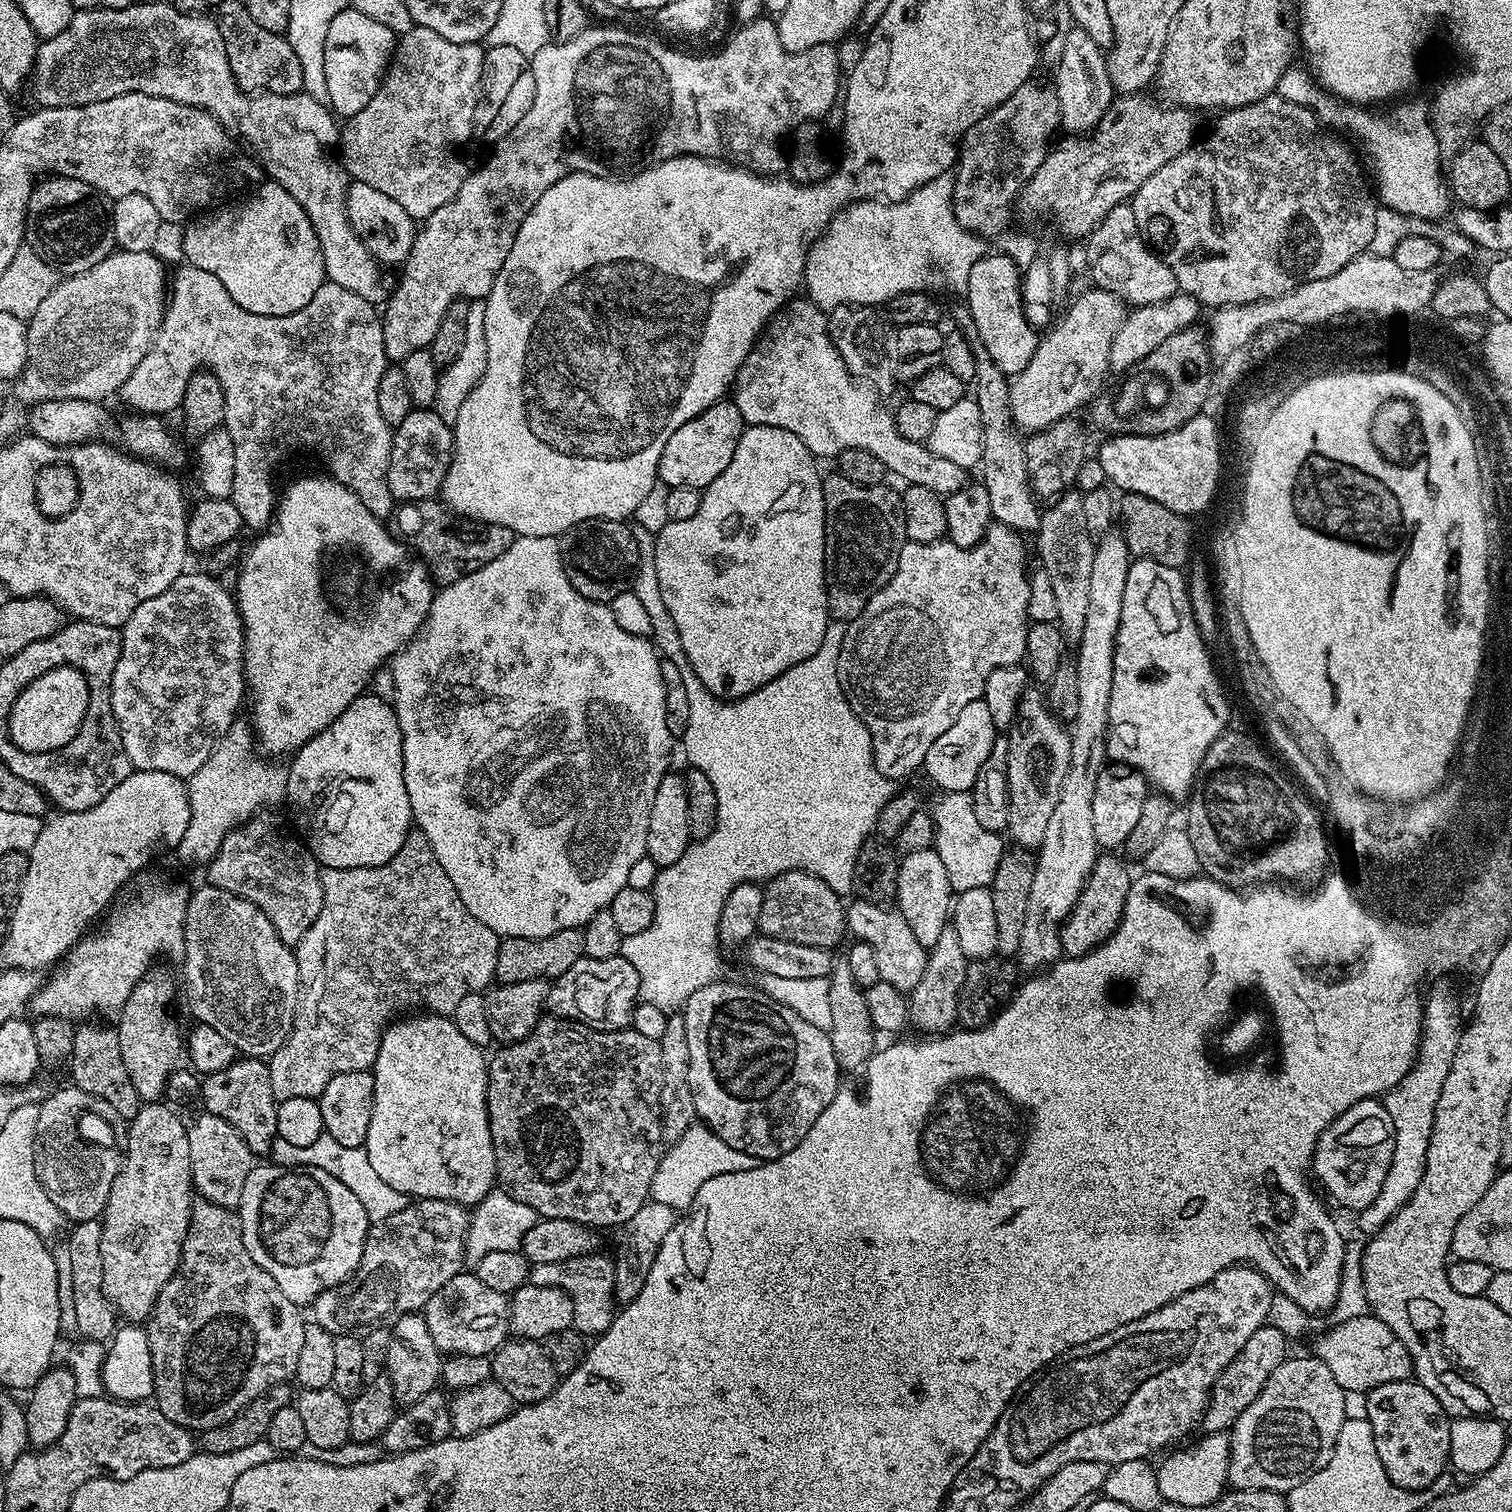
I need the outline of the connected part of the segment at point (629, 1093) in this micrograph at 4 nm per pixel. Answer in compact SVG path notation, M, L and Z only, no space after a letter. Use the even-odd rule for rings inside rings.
M551 1014L541 1015L540 1021L534 1026L534 1030L530 1030L530 1034L526 1034L526 1038L522 1038L513 1044L505 1044L495 1049L497 1052L491 1053L488 1060L488 1125L490 1126L490 1138L494 1142L494 1162L496 1163L496 1179L502 1185L503 1191L510 1193L518 1202L522 1202L526 1206L530 1206L536 1211L537 1217L549 1220L550 1218L562 1218L570 1222L578 1222L579 1224L587 1224L593 1230L601 1230L600 1228L619 1229L620 1225L630 1222L630 1218L634 1218L634 1214L638 1214L638 1210L642 1210L644 1204L649 1203L652 1195L652 1183L654 1182L654 1174L660 1165L662 1155L662 1133L660 1130L660 1095L662 1094L662 1082L664 1081L664 1067L662 1066L662 1050L660 1049L659 1040L654 1038L646 1038L646 1034L638 1034L635 1028L629 1026L627 1028L619 1028L613 1032L609 1032L603 1028L597 1028L591 1024L582 1024L579 1020L566 1020L563 1016L554 1016ZM618 1042L624 1044L624 1074L618 1076L616 1066L618 1060L612 1058L616 1056L616 1052L612 1052L612 1048L608 1046L616 1046Z

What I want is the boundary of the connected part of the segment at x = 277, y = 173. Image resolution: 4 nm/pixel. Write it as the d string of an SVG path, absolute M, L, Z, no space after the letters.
M134 2L126 6L126 10L99 8L85 12L73 11L70 26L66 26L62 34L54 34L39 41L30 88L31 84L32 92L36 95L35 103L41 108L77 108L90 102L102 102L106 98L137 92L206 109L211 116L218 118L223 128L235 134L251 149L267 179L276 181L285 188L309 216L318 238L318 246L321 247L327 283L343 286L345 290L358 294L358 298L366 298L366 302L377 306L387 301L390 284L384 281L385 269L379 260L372 257L370 250L348 221L350 177L338 155L341 125L337 117L330 111L327 103L316 100L303 90L283 96L273 92L249 94L240 88L230 70L230 58L226 58L222 34L211 15L180 12L171 2Z

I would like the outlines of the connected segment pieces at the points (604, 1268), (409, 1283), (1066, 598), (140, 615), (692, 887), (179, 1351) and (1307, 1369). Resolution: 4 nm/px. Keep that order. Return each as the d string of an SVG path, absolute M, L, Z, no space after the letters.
M593 1254L566 1258L566 1262L546 1262L535 1265L530 1272L530 1282L534 1286L554 1286L566 1290L570 1294L570 1302L574 1302L574 1322L572 1327L586 1338L595 1338L612 1325L614 1315L614 1266L609 1257Z
M416 1200L410 1202L406 1210L398 1210L398 1214L390 1214L390 1218L379 1221L380 1233L377 1236L375 1233L374 1244L376 1240L380 1247L380 1265L361 1284L353 1283L345 1296L340 1290L321 1292L310 1308L316 1315L313 1316L315 1323L321 1324L335 1337L355 1336L369 1332L371 1328L388 1328L399 1316L419 1313L424 1303L465 1267L469 1219L469 1209L453 1200Z
M1068 490L1053 499L1040 513L1040 528L1034 534L1036 548L1040 551L1039 563L1054 582L1054 595L1058 606L1060 632L1069 645L1079 644L1082 626L1086 626L1086 609L1090 602L1090 573L1094 567L1096 544L1086 530L1086 518L1082 518L1082 495Z
M185 571L162 594L146 598L122 626L122 654L112 679L112 709L133 769L193 776L238 719L240 699L246 696L244 624L235 595L220 583L202 571Z
M658 570L636 572L634 590L638 594L638 598L644 600L646 611L648 611L652 643L656 645L663 659L674 662L674 666L678 666L678 670L682 673L682 682L686 682L686 695L688 695L690 701L690 722L686 722L682 743L684 743L684 752L688 755L689 761L687 763L691 767L702 770L702 774L706 774L706 778L710 778L710 783L714 785L714 794L718 798L718 822L712 833L705 840L689 843L686 854L682 854L682 858L678 858L678 862L657 871L656 881L650 889L656 907L654 922L650 922L650 926L646 926L646 930L642 930L642 934L625 936L620 947L620 955L624 957L626 962L630 962L634 966L634 970L638 970L638 978L648 980L648 996L656 996L658 1000L662 1000L663 1009L672 1010L675 1009L673 1007L676 1000L677 1004L686 1001L694 990L712 983L713 980L721 979L718 922L722 918L722 906L726 902L726 898L730 898L730 890L734 890L743 884L767 882L773 880L778 874L790 870L814 874L818 878L822 878L822 882L826 882L826 886L830 886L830 890L841 894L847 894L851 888L854 888L854 881L858 876L856 859L858 858L859 848L865 839L873 835L876 819L882 810L882 806L886 806L886 802L894 794L894 784L893 781L887 780L876 769L870 730L866 730L862 718L858 718L858 714L854 714L854 710L838 682L838 658L842 650L845 630L843 623L829 623L826 634L822 638L822 646L818 646L818 650L814 650L814 654L810 654L810 658L806 658L806 662L798 662L798 666L790 666L790 670L778 674L778 678L771 680L765 688L754 690L754 694L746 694L741 700L720 700L714 694L710 694L706 690L706 686L702 686L702 682L694 674L694 670L682 650L682 642L678 638L678 626L674 626L674 618L668 616L666 602L662 602L662 586L658 586Z
M193 1199L186 1238L184 1245L180 1248L180 1265L176 1267L174 1275L162 1286L156 1305L152 1308L152 1315L146 1321L146 1331L150 1342L150 1360L154 1366L152 1396L156 1408L162 1410L162 1414L166 1414L170 1422L178 1422L178 1426L191 1430L196 1422L196 1414L202 1408L202 1400L204 1400L202 1396L249 1396L253 1400L266 1390L273 1388L275 1384L291 1381L298 1370L298 1354L302 1350L302 1334L306 1323L306 1317L300 1312L303 1312L301 1305L286 1298L278 1282L274 1282L274 1278L270 1278L270 1274L266 1274L266 1270L262 1270L262 1266L258 1266L258 1262L250 1258L250 1250L246 1250L246 1242L242 1242L239 1211L214 1206L214 1202L209 1200Z
M1315 1354L1294 1356L1285 1358L1278 1366L1278 1370L1270 1374L1258 1398L1243 1410L1236 1423L1230 1428L1228 1484L1233 1489L1249 1488L1287 1494L1294 1486L1301 1484L1307 1476L1322 1470L1322 1466L1326 1466L1326 1462L1330 1462L1334 1454L1334 1446L1338 1442L1338 1430L1342 1430L1346 1419L1344 1388L1338 1386L1338 1378L1334 1378L1330 1366L1326 1366L1326 1362L1322 1362L1319 1356Z

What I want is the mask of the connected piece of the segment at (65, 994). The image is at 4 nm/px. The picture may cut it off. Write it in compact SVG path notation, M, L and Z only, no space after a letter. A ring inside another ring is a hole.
M148 880L129 900L122 904L117 903L111 909L113 912L104 929L93 940L91 938L81 940L67 956L63 957L62 963L51 973L53 976L41 983L40 989L32 996L30 1012L33 1012L33 1017L51 1018L57 1016L63 1020L84 1022L95 1017L92 1016L95 1012L108 1012L111 1008L113 1010L123 1008L140 980L149 975L151 968L148 967L159 956L183 957L184 923L186 922L189 895L190 888L184 884L179 884L176 880Z

